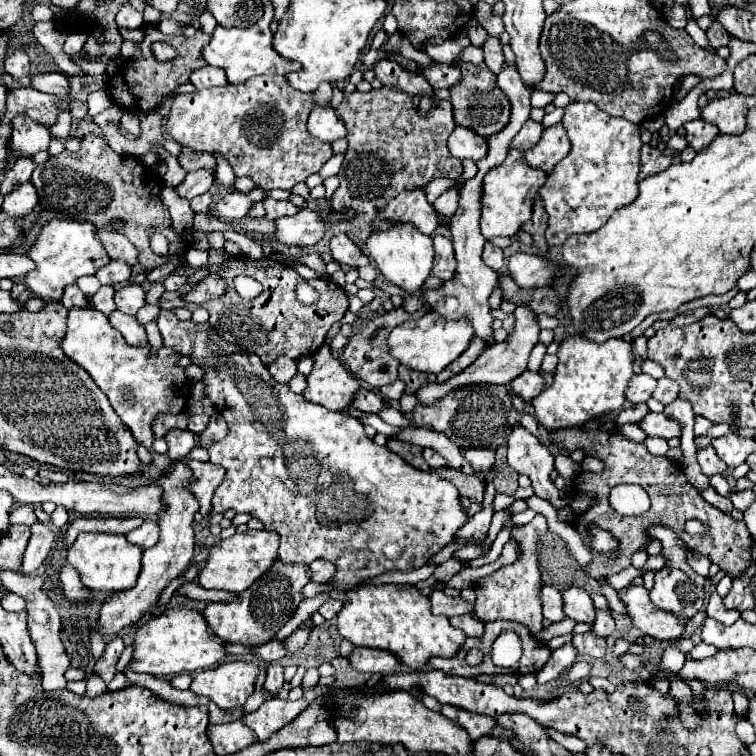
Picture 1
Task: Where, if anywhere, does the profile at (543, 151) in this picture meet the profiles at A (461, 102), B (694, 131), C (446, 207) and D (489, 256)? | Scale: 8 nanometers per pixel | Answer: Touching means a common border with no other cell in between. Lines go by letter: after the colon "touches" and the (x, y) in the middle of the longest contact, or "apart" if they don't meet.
A: apart
B: apart
C: apart
D: apart

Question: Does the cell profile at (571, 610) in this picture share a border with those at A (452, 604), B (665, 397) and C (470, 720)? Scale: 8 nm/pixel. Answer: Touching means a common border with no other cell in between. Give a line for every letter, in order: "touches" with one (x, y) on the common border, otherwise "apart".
A: apart
B: apart
C: apart

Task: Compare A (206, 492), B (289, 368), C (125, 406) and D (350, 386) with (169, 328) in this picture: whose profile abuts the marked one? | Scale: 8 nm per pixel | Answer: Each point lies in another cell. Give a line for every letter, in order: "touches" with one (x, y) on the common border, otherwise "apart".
A: touches (220, 482)
B: touches (274, 377)
C: touches (171, 350)
D: touches (320, 404)

